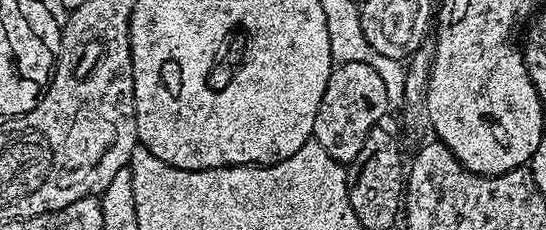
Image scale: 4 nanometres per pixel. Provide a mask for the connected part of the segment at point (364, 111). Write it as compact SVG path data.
M344 62L333 69L328 78L328 86L324 90L324 98L320 98L320 106L314 119L313 139L333 160L343 166L349 166L360 154L367 136L379 127L378 119L388 111L384 82L380 82L380 74L372 70L372 66L364 66L364 62Z

